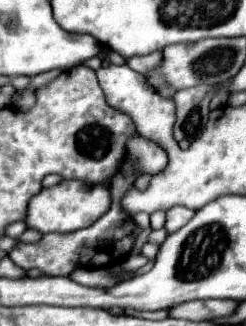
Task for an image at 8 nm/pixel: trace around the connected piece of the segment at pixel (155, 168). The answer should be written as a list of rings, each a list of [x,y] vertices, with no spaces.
[[[140,135],[132,137],[126,145],[128,155],[122,163],[122,173],[134,173],[134,171],[142,171],[142,173],[150,173],[156,175],[160,173],[166,163],[168,163],[168,155],[150,139],[144,139]]]

